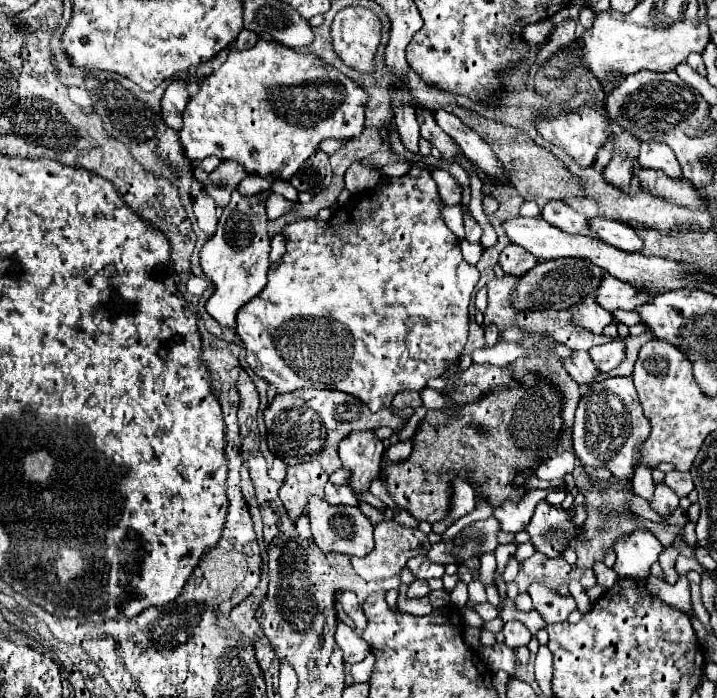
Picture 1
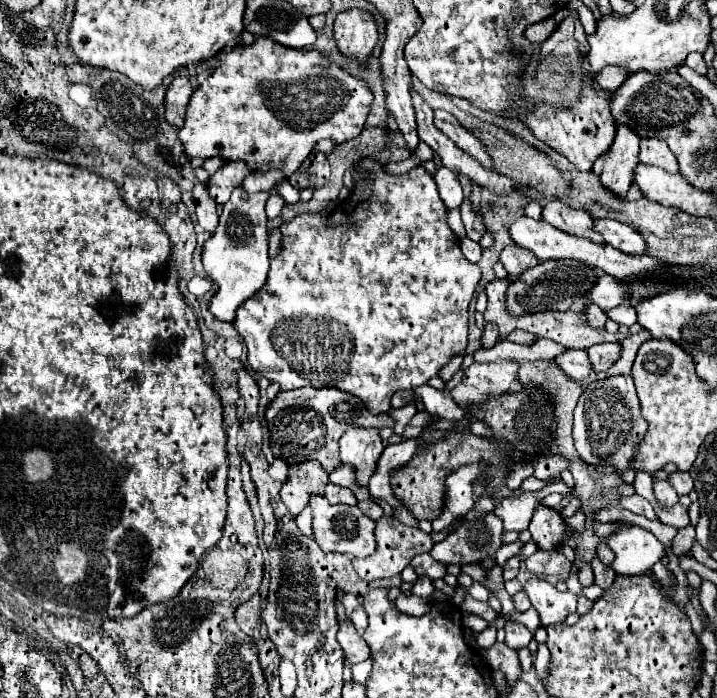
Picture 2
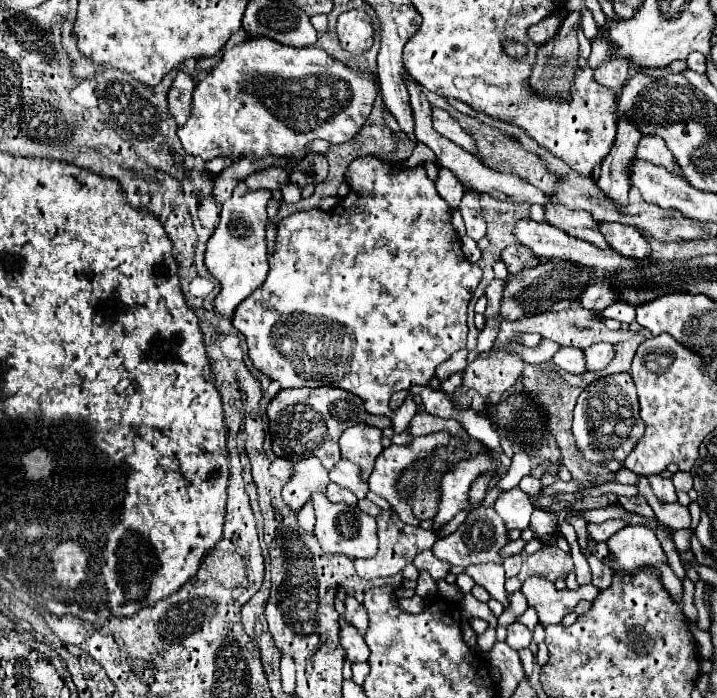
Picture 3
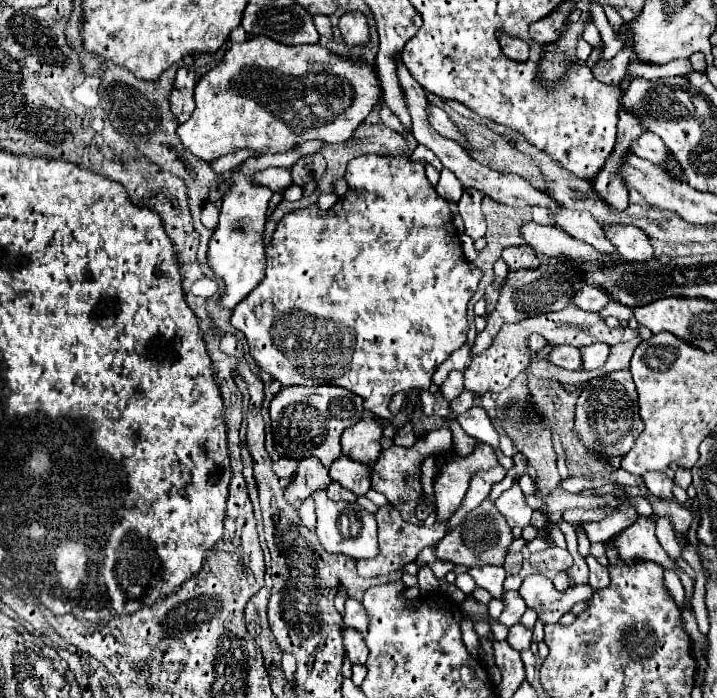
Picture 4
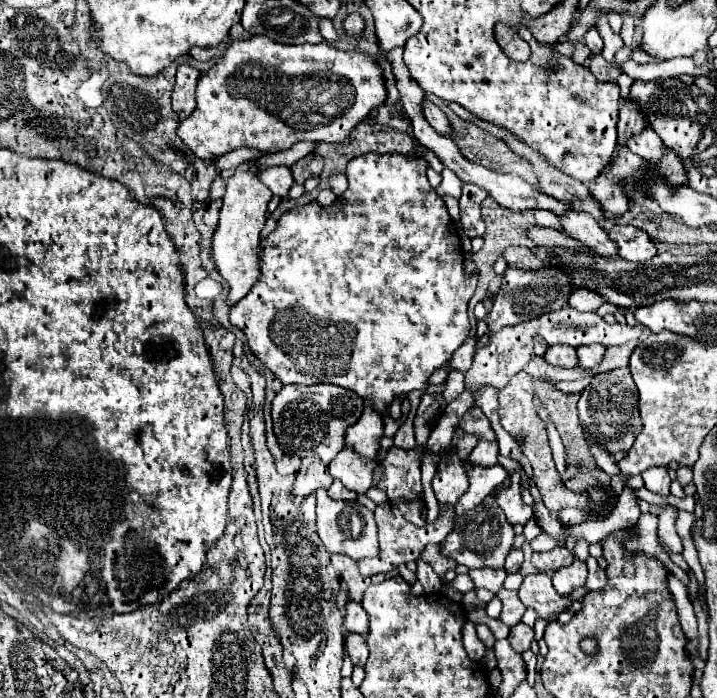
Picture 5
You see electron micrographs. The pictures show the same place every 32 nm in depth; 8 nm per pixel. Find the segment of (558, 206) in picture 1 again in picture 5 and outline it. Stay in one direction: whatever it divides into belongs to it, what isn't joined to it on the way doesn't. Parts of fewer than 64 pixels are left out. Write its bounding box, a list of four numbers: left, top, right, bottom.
[560,212,618,256]

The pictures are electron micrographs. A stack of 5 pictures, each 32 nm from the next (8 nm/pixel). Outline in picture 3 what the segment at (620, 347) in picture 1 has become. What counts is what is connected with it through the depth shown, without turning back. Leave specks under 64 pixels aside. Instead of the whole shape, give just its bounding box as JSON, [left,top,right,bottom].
[584,344,614,370]

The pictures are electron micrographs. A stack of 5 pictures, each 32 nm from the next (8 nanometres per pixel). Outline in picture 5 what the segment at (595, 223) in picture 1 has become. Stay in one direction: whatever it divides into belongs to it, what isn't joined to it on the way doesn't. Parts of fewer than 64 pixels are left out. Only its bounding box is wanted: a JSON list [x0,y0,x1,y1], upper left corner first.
[608,224,656,262]

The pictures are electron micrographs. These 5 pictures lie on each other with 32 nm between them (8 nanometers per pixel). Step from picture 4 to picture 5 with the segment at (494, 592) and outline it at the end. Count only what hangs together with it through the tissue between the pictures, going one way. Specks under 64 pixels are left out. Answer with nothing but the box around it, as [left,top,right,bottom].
[469,568,508,595]

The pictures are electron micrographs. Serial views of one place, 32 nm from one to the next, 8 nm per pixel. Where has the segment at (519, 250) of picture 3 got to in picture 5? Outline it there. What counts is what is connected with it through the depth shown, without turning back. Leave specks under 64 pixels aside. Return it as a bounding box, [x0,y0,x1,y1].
[504,248,544,270]

